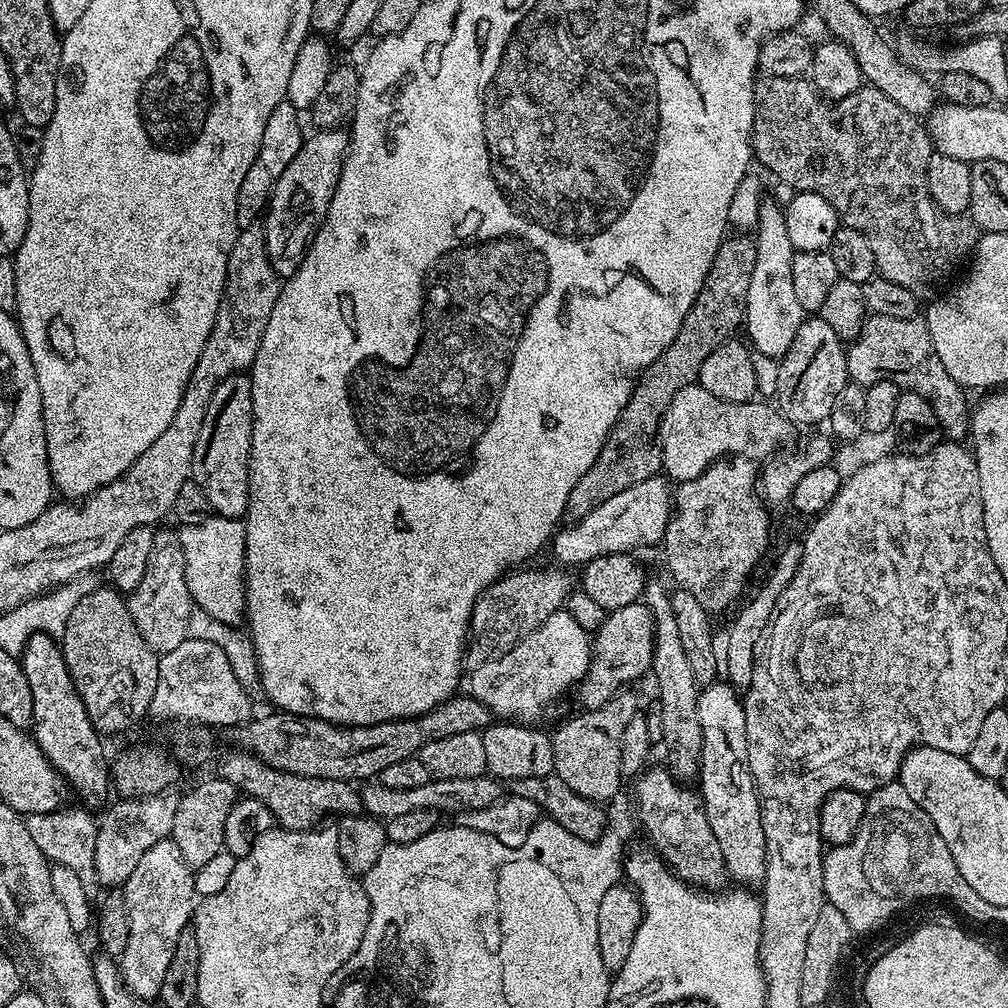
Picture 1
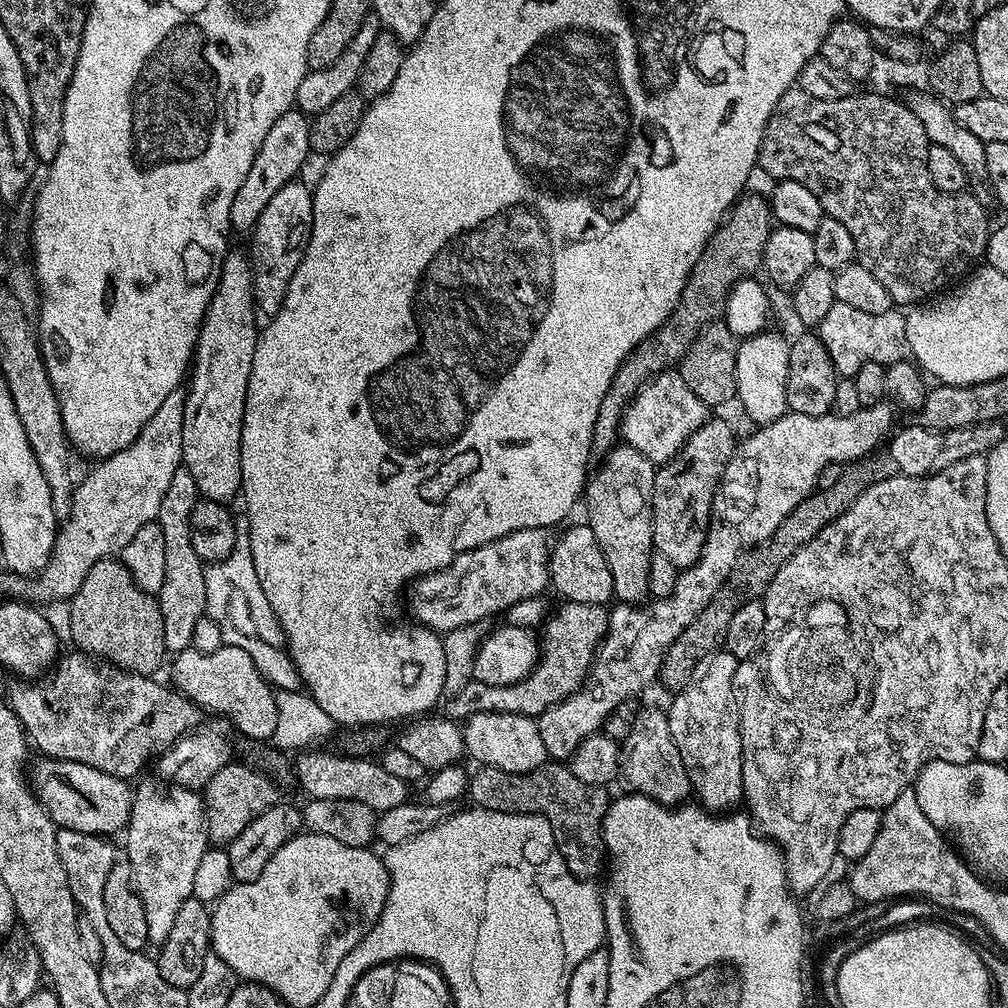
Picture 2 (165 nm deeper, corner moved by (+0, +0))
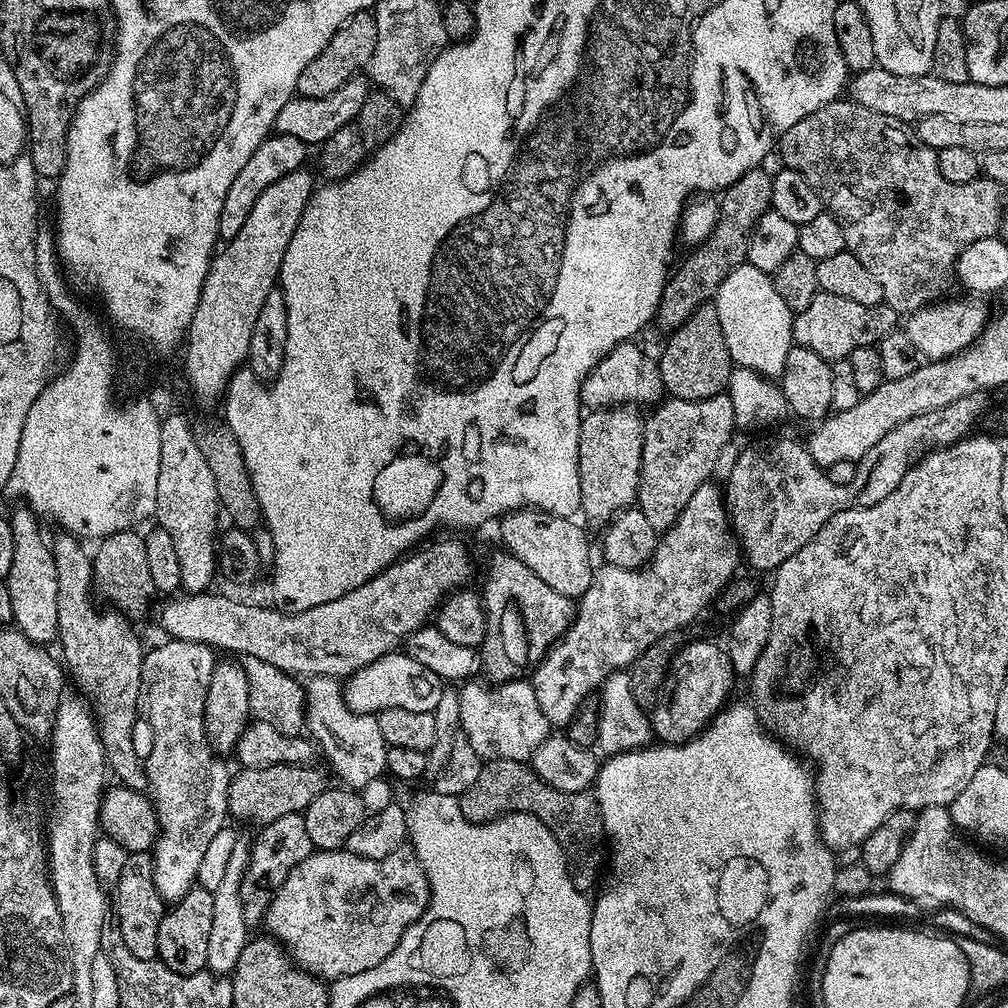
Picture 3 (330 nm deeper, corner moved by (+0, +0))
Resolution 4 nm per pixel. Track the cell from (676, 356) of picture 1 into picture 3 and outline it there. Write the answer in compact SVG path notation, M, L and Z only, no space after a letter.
M752 168L738 182L723 189L719 197L719 212L713 232L700 244L691 249L692 254L680 264L680 269L673 271L662 290L660 305L656 307L655 323L661 324L665 330L681 328L702 305L709 303L717 295L722 282L731 271L748 258L750 234L754 234L754 226L762 214L772 207L772 176L766 170Z

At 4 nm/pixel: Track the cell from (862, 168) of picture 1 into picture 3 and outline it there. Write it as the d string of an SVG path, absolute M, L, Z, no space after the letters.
M841 98L830 102L826 106L814 110L814 114L806 114L806 118L802 118L802 122L794 122L794 126L790 126L785 130L784 135L779 137L778 151L782 154L785 168L794 169L795 172L806 178L806 182L810 182L810 186L814 186L814 190L820 195L823 207L831 212L832 217L842 226L847 251L852 252L854 258L858 258L858 262L862 262L862 266L866 266L866 270L870 270L870 274L874 274L874 279L882 286L884 303L898 314L911 314L917 312L919 308L927 308L929 304L939 301L945 295L943 292L947 290L948 283L953 283L956 260L962 254L962 250L966 250L966 246L970 246L982 238L997 235L1000 230L1000 219L1006 214L1006 208L1000 201L1002 189L999 184L987 178L965 184L946 182L946 178L942 178L942 170L938 170L937 149L921 142L916 137L915 131L905 121L895 120L886 114L878 114L878 110L870 110L851 98Z

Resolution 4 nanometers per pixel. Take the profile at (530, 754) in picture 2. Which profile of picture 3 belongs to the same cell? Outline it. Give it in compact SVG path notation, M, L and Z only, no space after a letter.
M524 678L507 680L505 684L472 683L465 683L459 689L462 702L460 727L470 746L474 746L485 761L531 761L538 746L542 746L550 735L548 719L538 706L538 698L534 698L531 683Z

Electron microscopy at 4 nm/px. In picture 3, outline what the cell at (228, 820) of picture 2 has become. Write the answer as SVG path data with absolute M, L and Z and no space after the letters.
M279 764L278 766L262 766L261 768L240 768L228 782L228 814L233 821L253 820L256 826L263 826L274 822L274 818L283 818L286 814L295 812L304 813L306 806L318 798L325 788L329 787L330 780L324 777L324 772L311 764Z

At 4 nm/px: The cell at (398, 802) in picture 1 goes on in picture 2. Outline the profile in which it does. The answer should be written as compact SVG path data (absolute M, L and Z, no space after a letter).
M304 750L299 753L296 760L296 780L309 793L311 799L321 800L322 798L334 798L335 800L353 800L363 802L365 806L370 806L375 812L382 813L390 810L391 807L407 801L410 794L410 786L402 782L402 778L392 777L387 770L382 770L382 766L372 758L357 758L337 754L334 756L330 752L316 752L317 750Z

